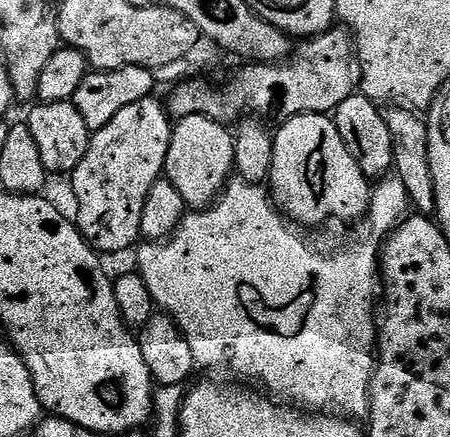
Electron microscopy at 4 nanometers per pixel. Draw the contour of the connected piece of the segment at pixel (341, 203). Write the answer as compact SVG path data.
M302 113L291 117L274 130L273 136L275 146L269 192L271 200L274 201L280 213L300 226L319 225L330 217L340 217L343 221L351 221L354 217L362 218L366 214L373 192L369 178L361 171L361 167L357 167L357 159L349 155L349 147L345 147L345 139L341 139L341 131L337 131L334 120L328 114Z

